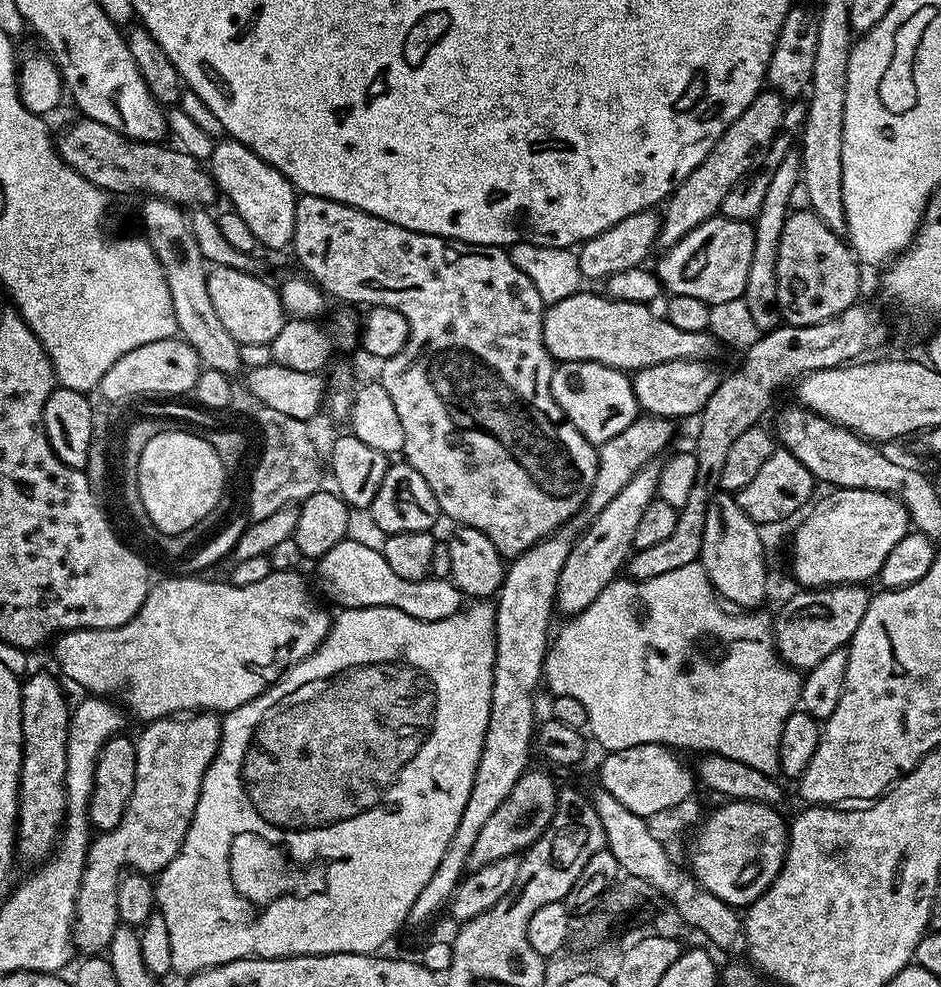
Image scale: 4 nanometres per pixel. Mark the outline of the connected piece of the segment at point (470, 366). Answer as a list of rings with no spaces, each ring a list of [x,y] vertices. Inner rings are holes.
[[[301,195],[296,202],[294,238],[290,248],[291,251],[296,251],[301,266],[305,268],[301,269],[329,297],[337,296],[338,299],[345,300],[348,303],[345,305],[348,306],[364,304],[363,306],[373,308],[393,308],[408,320],[410,334],[406,346],[379,365],[378,382],[386,390],[386,394],[390,394],[391,400],[394,401],[394,411],[402,422],[403,459],[410,466],[414,466],[414,470],[418,470],[422,478],[426,478],[430,490],[434,490],[434,498],[438,498],[441,513],[445,517],[449,516],[453,520],[451,522],[453,525],[465,524],[474,526],[474,530],[482,530],[482,534],[486,534],[486,538],[494,542],[501,556],[515,558],[530,550],[539,540],[545,540],[551,532],[557,532],[573,516],[581,515],[586,498],[592,493],[598,470],[597,449],[566,418],[558,402],[554,402],[550,390],[554,361],[546,350],[546,342],[542,338],[546,305],[542,294],[538,294],[534,282],[530,282],[530,278],[526,278],[526,274],[522,274],[522,270],[518,270],[518,266],[510,262],[503,247],[495,244],[467,244],[461,240],[448,240],[444,236],[431,236],[406,230],[402,226],[394,226],[394,222],[386,222],[354,206],[346,206],[342,202],[334,202],[321,196]]]

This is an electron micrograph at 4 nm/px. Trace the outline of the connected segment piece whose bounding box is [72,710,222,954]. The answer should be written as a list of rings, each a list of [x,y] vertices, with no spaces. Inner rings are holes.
[[[203,710],[195,714],[184,714],[179,718],[153,720],[143,725],[144,733],[135,737],[136,769],[134,770],[134,794],[130,794],[130,802],[126,802],[126,814],[122,814],[122,822],[114,826],[114,830],[101,832],[88,846],[88,857],[82,874],[82,886],[76,899],[76,920],[72,924],[72,942],[81,953],[96,954],[107,949],[114,938],[114,930],[120,924],[118,914],[118,890],[120,877],[129,870],[145,874],[158,874],[182,850],[182,842],[186,838],[186,830],[194,818],[194,810],[198,806],[202,778],[216,756],[220,745],[219,715]]]

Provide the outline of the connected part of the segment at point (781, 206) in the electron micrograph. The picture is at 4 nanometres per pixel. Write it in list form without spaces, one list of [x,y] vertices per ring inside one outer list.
[[[787,149],[773,167],[769,189],[766,190],[765,199],[761,209],[753,221],[755,230],[754,251],[750,262],[750,271],[747,274],[744,287],[743,300],[761,333],[772,331],[779,327],[782,317],[777,302],[777,256],[778,242],[781,240],[782,228],[788,217],[792,196],[799,189],[801,183],[801,156],[799,149]]]

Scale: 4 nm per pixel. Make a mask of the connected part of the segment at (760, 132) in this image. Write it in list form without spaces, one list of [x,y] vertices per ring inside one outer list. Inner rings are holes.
[[[761,90],[754,98],[754,102],[750,102],[750,106],[746,106],[746,110],[738,114],[736,121],[726,130],[726,134],[722,134],[722,138],[716,140],[710,154],[702,158],[700,165],[672,191],[672,195],[663,205],[658,241],[661,249],[667,250],[674,246],[679,240],[686,238],[690,230],[694,230],[702,222],[719,213],[726,194],[749,171],[748,159],[760,147],[763,149],[775,141],[781,131],[780,123],[786,120],[784,107],[784,97],[771,90]]]

